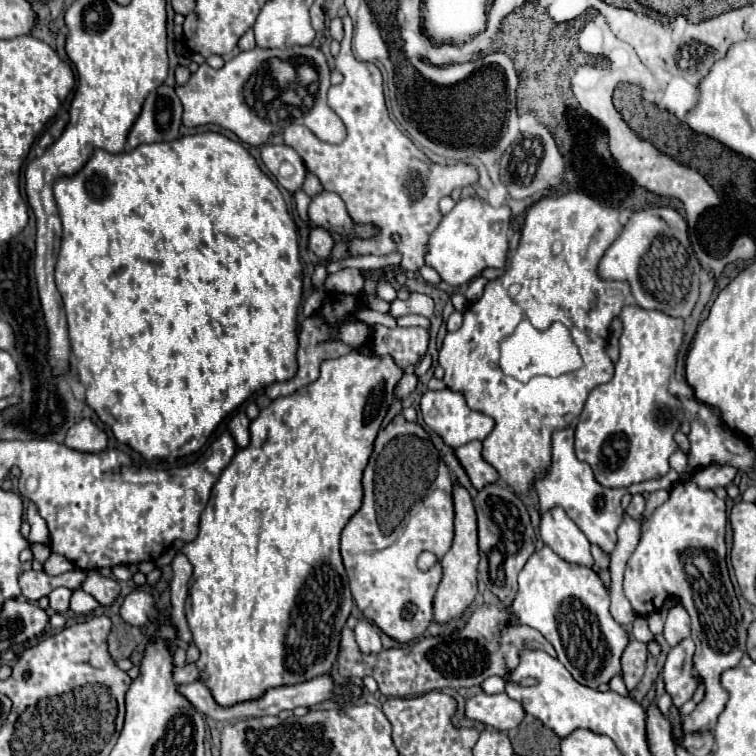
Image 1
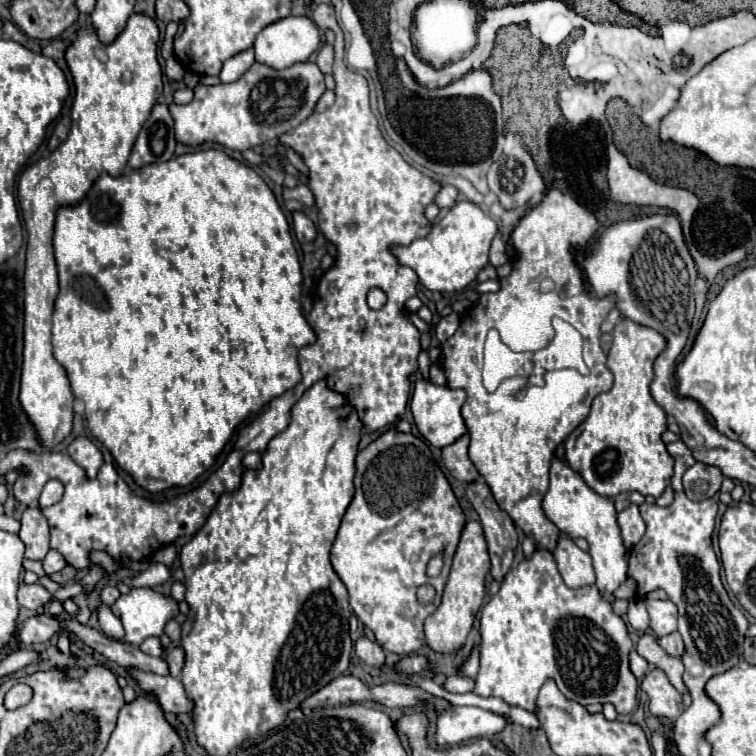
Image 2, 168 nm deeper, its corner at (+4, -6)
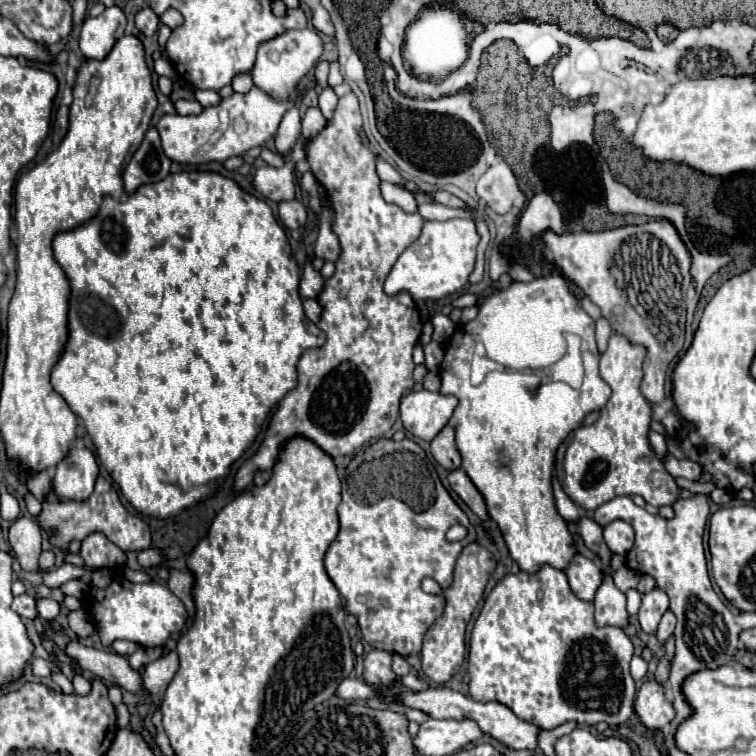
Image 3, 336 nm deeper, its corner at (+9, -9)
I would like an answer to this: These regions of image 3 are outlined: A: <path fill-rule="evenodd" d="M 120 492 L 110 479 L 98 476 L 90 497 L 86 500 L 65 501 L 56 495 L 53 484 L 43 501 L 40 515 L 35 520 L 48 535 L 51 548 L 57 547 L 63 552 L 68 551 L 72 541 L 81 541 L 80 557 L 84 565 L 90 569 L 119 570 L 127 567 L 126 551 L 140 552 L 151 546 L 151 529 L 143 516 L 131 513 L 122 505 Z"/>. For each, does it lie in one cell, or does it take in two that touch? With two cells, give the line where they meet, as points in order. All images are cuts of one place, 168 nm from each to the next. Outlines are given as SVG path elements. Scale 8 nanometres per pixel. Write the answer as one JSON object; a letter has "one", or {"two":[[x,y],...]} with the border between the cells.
{"A":{"two":[[81,542],[89,534],[98,532],[125,552]]}}

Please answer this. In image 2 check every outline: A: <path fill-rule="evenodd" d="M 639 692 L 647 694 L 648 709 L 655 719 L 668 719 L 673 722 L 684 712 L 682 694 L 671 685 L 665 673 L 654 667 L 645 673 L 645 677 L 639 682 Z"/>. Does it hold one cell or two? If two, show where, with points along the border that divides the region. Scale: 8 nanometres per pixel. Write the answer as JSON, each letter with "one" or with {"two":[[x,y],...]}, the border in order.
{"A":"one"}

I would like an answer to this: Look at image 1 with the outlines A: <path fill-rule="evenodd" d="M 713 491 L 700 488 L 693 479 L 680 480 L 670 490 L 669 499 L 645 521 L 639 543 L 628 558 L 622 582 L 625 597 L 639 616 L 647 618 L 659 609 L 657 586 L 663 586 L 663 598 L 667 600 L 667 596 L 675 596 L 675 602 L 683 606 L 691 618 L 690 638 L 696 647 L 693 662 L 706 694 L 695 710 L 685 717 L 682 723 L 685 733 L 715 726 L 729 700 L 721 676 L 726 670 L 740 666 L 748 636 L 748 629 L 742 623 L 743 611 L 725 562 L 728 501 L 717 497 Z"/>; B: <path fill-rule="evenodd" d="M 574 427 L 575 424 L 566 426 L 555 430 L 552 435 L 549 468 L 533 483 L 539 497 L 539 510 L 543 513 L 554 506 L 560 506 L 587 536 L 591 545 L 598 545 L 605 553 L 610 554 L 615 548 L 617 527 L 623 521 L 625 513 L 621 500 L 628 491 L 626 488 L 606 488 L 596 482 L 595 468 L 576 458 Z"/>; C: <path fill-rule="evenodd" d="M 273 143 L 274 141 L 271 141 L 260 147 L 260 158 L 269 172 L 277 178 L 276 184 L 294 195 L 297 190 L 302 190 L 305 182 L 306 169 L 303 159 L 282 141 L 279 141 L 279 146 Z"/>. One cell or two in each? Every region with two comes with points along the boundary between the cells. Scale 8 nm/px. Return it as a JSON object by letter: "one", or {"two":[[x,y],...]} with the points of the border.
{"A":"one","B":"one","C":"one"}

